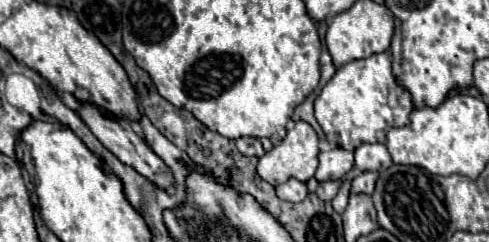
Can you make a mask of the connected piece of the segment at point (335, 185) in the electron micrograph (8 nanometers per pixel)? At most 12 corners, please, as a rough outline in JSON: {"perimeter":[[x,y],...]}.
{"perimeter":[[340,180],[320,182],[316,196],[332,200],[340,188]]}

